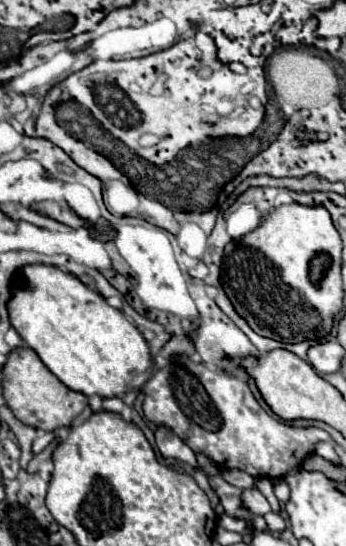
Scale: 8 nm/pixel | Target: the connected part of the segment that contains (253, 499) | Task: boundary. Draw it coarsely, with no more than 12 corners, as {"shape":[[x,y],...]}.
{"shape":[[256,487],[242,491],[242,507],[254,515],[270,511]]}

